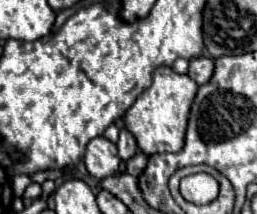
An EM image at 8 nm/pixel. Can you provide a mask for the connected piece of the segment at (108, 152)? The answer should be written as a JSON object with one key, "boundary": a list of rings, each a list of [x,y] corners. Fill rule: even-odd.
{"boundary":[[[104,137],[92,139],[86,147],[84,165],[86,165],[88,173],[94,175],[96,179],[104,179],[108,175],[114,175],[120,167],[120,157],[118,157],[116,145]]]}

